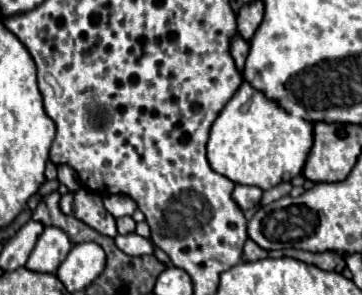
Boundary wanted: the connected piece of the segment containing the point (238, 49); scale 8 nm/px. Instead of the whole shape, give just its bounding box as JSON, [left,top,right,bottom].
[231,35,247,71]

